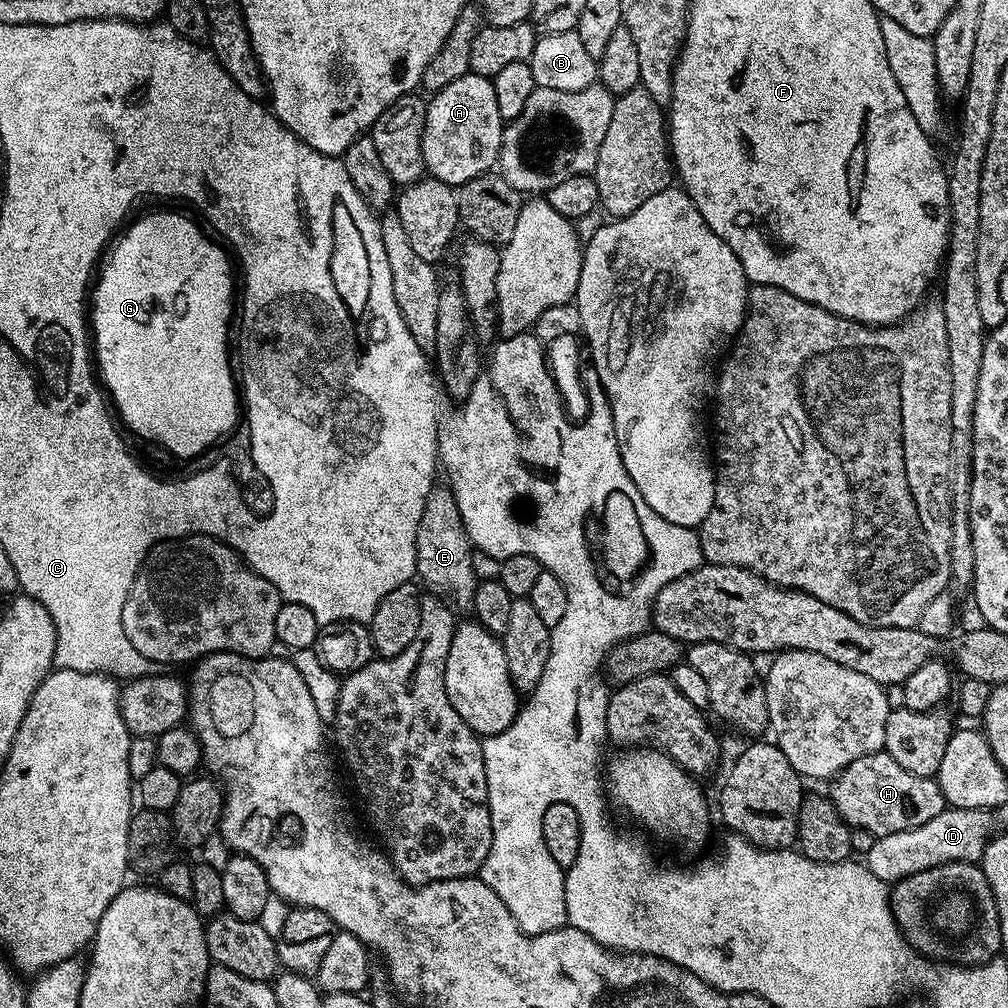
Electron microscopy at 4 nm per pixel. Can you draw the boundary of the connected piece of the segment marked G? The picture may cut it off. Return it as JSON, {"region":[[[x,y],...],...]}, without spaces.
{"region":[[[152,216],[152,220],[144,220],[144,224],[136,224],[136,228],[128,232],[128,240],[120,244],[120,252],[116,252],[116,260],[112,260],[112,268],[104,272],[104,284],[100,284],[100,300],[96,300],[96,332],[100,332],[100,360],[104,360],[104,376],[108,376],[112,392],[116,392],[116,400],[120,400],[124,416],[128,416],[128,424],[132,424],[132,428],[140,428],[144,436],[164,440],[164,444],[168,444],[168,448],[176,448],[176,452],[196,452],[196,448],[204,448],[216,432],[224,432],[224,428],[232,424],[232,396],[238,391],[238,384],[234,379],[233,365],[232,368],[228,365],[228,319],[234,316],[234,309],[228,305],[229,270],[224,256],[220,256],[212,244],[204,244],[204,240],[200,240],[200,232],[196,232],[188,220],[180,220],[180,216]]]}

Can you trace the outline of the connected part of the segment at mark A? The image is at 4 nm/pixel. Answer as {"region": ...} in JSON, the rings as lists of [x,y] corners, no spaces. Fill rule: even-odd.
{"region":[[[467,72],[458,82],[450,82],[450,86],[435,93],[427,106],[422,154],[425,169],[435,179],[459,186],[497,167],[506,121],[498,114],[498,102],[494,99],[494,86],[489,77]]]}

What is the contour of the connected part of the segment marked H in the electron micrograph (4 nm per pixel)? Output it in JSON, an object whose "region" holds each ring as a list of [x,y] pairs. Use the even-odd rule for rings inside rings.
{"region":[[[883,750],[850,762],[831,781],[830,799],[849,828],[870,830],[875,836],[898,834],[898,830],[914,830],[922,822],[930,822],[946,807],[939,784],[930,776],[910,774],[902,770],[894,758]]]}

